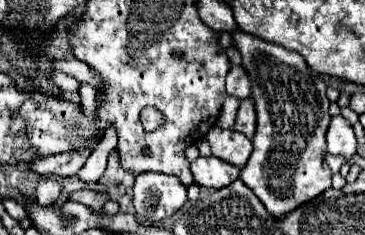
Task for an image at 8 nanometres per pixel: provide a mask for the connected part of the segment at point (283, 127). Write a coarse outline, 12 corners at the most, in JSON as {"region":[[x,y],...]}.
{"region":[[231,33],[257,131],[241,181],[281,217],[331,187],[325,81]]}

